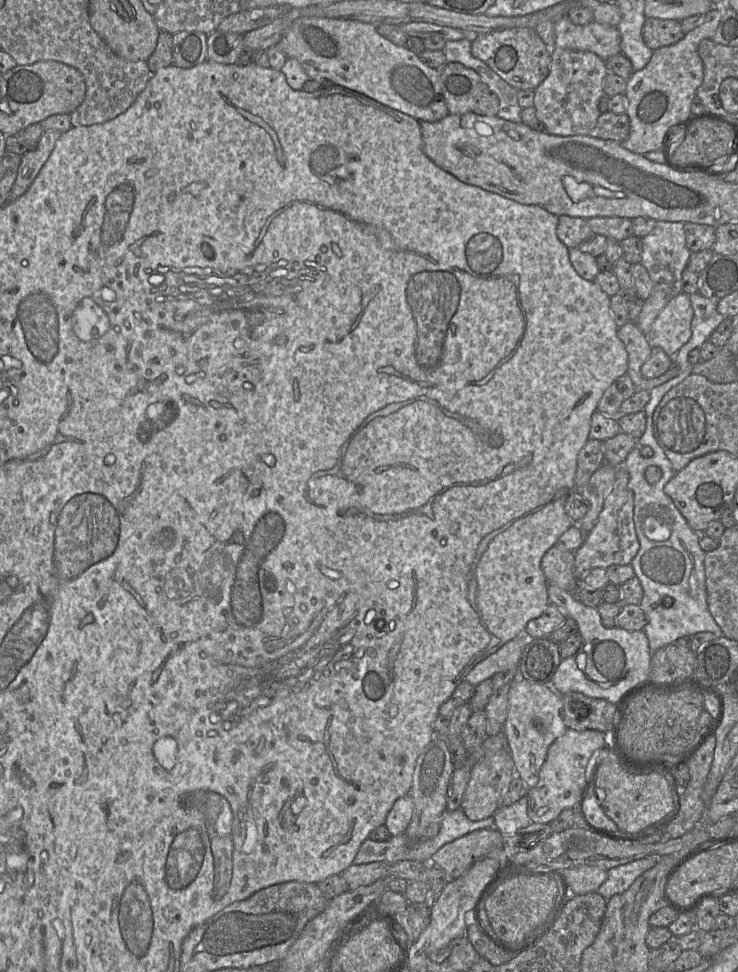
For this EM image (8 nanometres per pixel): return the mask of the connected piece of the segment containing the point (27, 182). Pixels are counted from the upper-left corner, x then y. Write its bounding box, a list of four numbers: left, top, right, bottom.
[7,130,63,202]

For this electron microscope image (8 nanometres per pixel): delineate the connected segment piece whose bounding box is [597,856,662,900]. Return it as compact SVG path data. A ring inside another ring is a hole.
M646 856L642 859L622 864L607 870L606 880L600 885L597 893L606 900L626 891L645 871L651 869L662 856Z

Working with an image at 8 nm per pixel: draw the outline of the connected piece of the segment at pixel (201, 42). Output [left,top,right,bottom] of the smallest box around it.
[172,31,207,68]

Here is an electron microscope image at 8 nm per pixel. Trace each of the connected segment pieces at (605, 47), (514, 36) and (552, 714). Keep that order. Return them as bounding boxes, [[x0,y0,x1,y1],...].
[[553,16,621,60],[472,27,552,90],[503,678,567,788]]

